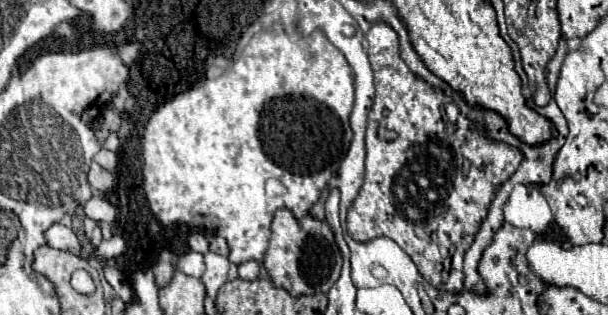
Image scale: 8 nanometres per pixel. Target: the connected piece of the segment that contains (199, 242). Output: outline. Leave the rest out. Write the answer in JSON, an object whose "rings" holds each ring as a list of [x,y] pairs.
{"rings":[[[193,233],[191,237],[189,237],[189,247],[193,249],[193,251],[199,251],[199,253],[207,253],[209,251],[209,241],[207,241],[207,237],[203,235],[203,233]]]}

